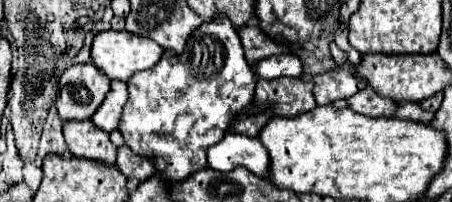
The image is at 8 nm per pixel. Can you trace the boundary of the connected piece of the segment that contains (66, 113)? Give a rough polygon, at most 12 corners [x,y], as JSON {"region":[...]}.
{"region":[[93,64],[59,78],[61,120],[87,120],[109,92]]}

